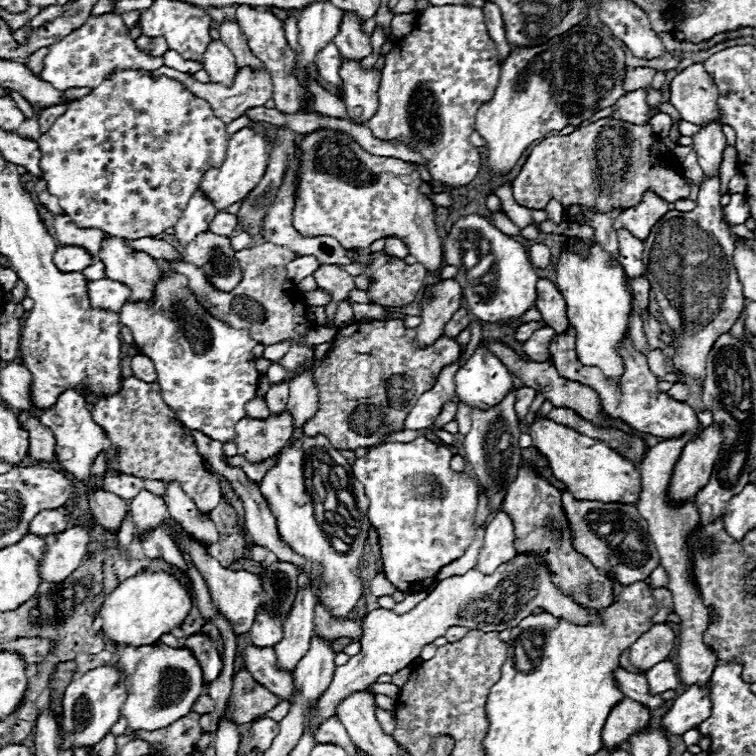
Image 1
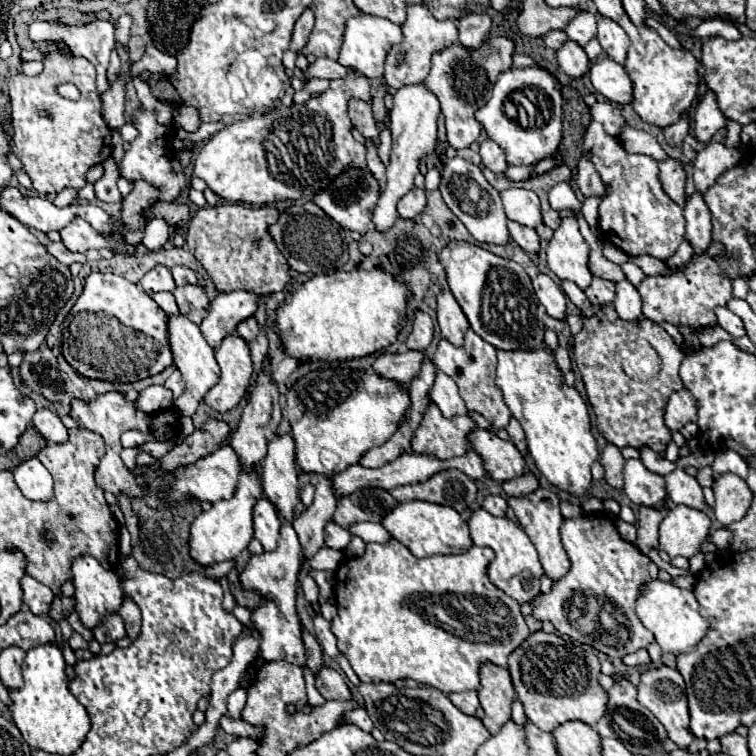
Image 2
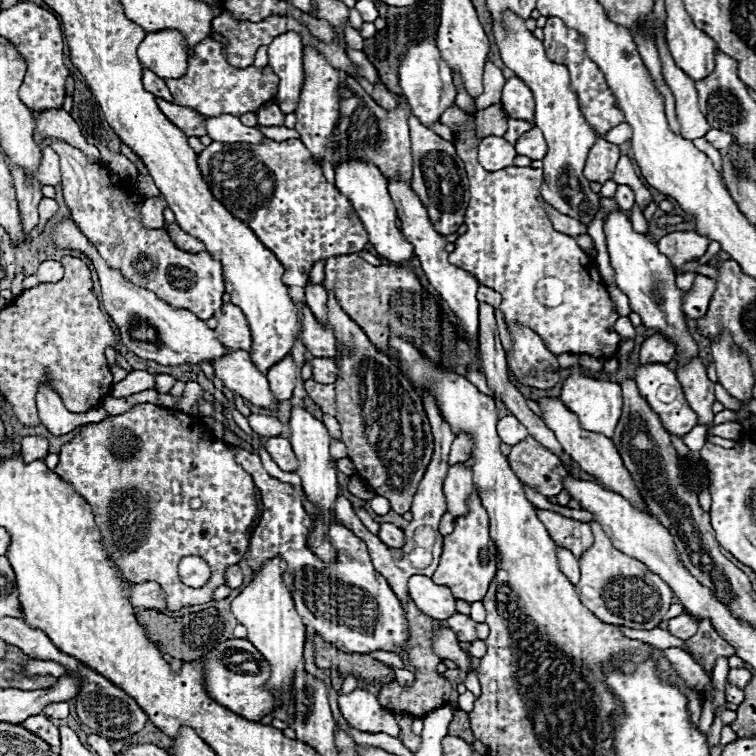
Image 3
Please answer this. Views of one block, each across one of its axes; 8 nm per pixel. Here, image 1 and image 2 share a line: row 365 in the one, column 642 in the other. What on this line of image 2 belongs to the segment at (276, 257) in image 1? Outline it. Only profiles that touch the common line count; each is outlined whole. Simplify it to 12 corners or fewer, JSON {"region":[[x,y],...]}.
{"region":[[708,254],[686,270],[646,276],[642,314],[700,332],[732,298]]}

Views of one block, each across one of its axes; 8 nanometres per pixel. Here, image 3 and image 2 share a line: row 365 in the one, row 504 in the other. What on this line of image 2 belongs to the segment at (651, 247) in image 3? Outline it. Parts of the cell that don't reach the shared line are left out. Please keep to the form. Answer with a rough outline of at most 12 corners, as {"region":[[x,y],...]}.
{"region":[[670,504],[660,524],[660,550],[694,556],[708,538],[710,518]]}

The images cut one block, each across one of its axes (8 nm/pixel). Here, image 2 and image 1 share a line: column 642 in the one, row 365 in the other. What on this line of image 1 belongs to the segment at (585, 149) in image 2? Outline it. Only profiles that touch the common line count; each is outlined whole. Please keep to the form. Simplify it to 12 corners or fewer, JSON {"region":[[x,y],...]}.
{"region":[[180,274],[120,322],[178,420],[234,442],[256,342]]}

